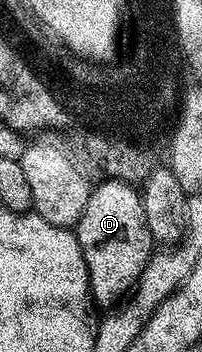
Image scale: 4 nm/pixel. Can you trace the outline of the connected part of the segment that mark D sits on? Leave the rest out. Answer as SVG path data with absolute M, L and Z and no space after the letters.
M121 178L103 179L93 185L88 206L84 206L84 214L76 225L76 235L88 266L90 293L95 305L117 305L137 284L144 266L148 266L151 256L156 251L154 235L148 230L148 218L144 218L144 206L139 189Z

